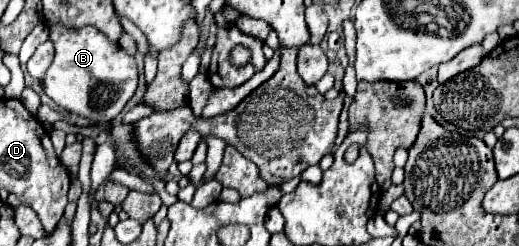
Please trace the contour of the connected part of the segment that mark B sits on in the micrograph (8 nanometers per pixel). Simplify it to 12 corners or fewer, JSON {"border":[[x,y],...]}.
{"border":[[50,27],[42,79],[68,113],[112,121],[138,69],[94,27]]}

